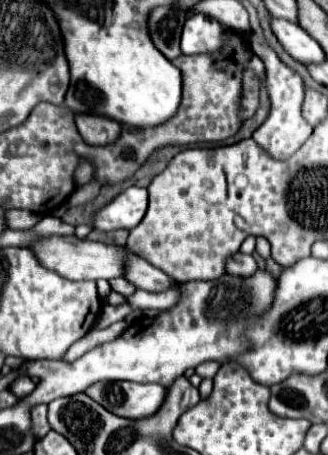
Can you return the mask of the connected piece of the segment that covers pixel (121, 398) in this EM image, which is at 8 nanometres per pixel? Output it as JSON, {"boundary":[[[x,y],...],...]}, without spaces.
{"boundary":[[[123,380],[91,384],[85,394],[109,412],[133,420],[155,414],[163,402],[161,384],[137,384]]]}

